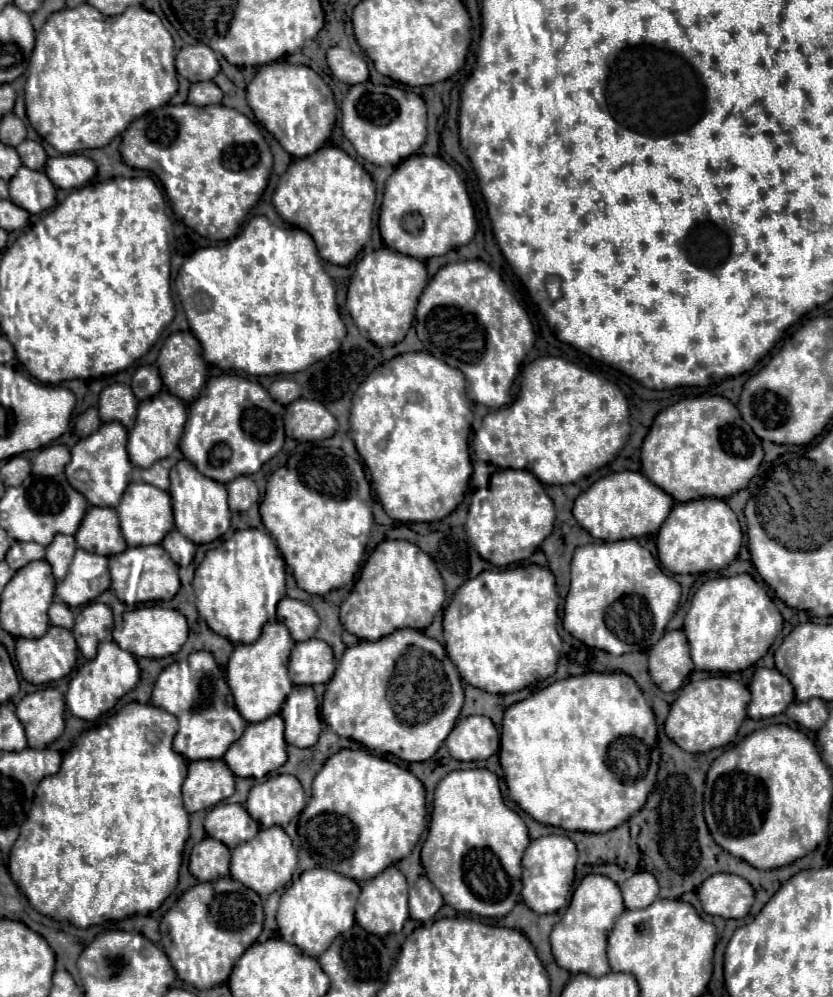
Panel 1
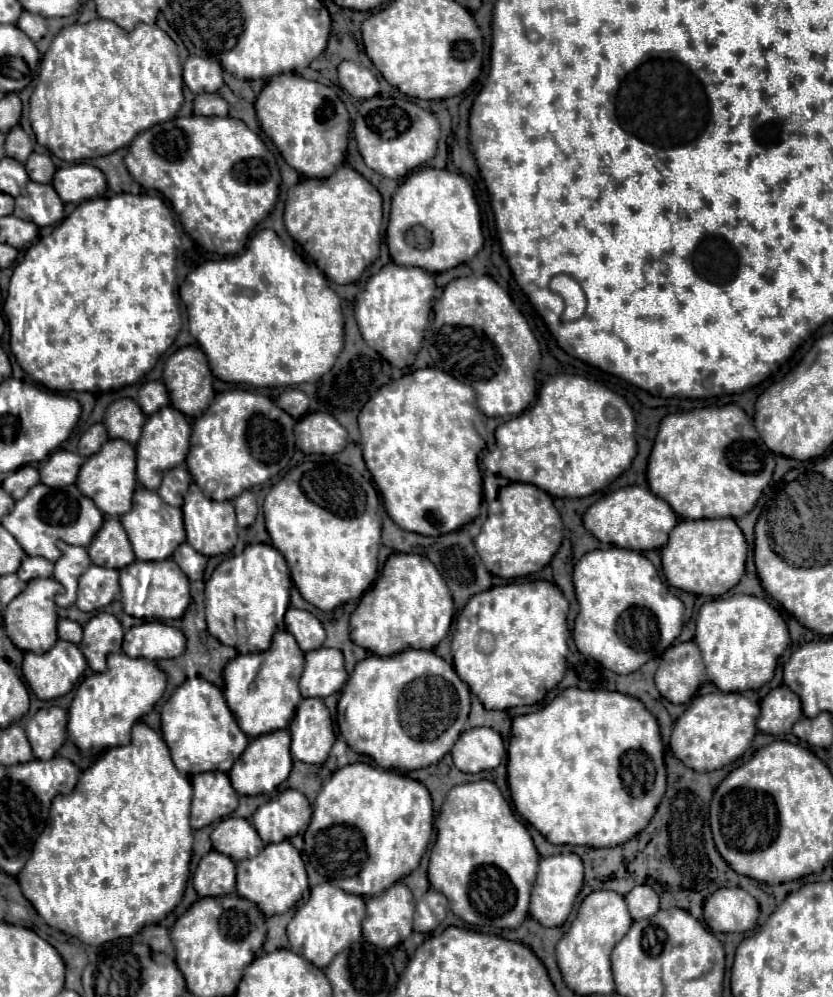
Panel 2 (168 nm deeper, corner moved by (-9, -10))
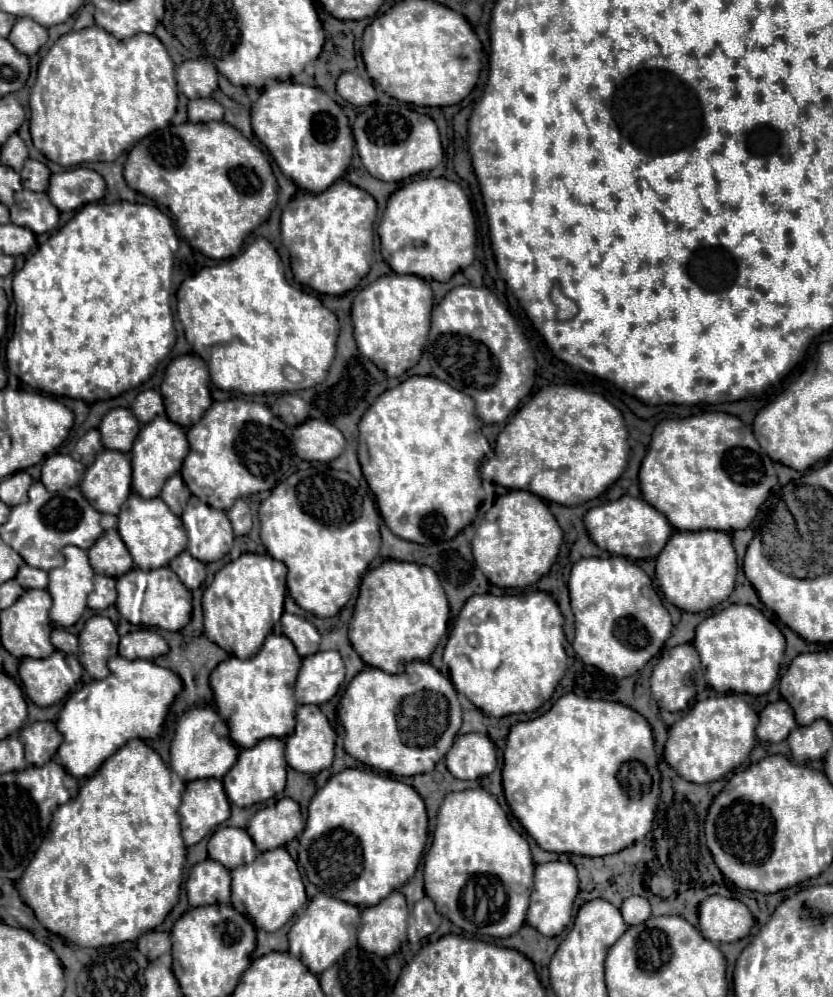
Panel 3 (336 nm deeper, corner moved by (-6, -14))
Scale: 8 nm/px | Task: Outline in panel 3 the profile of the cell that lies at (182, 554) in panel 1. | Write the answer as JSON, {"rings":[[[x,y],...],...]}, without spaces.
{"rings":[[[182,551],[180,555],[176,555],[170,561],[170,569],[182,579],[182,583],[186,583],[188,589],[196,589],[204,583],[206,579],[206,569],[204,563],[194,559],[188,551]]]}

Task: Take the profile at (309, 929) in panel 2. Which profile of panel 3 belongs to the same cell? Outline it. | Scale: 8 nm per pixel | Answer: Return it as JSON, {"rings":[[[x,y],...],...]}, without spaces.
{"rings":[[[318,893],[310,899],[308,907],[296,917],[288,941],[290,941],[290,955],[302,959],[302,963],[314,973],[320,975],[324,969],[334,965],[352,945],[356,945],[356,931],[360,923],[360,909],[350,903],[342,903],[326,893]]]}

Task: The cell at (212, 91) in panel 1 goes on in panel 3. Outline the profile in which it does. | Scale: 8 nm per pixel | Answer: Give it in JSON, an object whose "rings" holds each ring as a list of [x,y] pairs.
{"rings":[[[212,97],[188,101],[188,121],[192,123],[222,121],[222,117],[224,117],[224,107],[216,103]]]}

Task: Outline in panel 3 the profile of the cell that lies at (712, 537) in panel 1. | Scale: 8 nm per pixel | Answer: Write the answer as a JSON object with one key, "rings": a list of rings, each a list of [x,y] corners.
{"rings":[[[674,531],[656,559],[656,579],[662,593],[670,603],[692,613],[706,611],[728,599],[734,591],[736,573],[736,549],[724,531]]]}

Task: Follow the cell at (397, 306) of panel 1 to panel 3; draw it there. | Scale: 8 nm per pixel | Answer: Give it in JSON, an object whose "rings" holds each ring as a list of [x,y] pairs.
{"rings":[[[382,275],[374,283],[366,285],[352,303],[354,339],[362,355],[376,363],[390,377],[400,377],[406,369],[414,367],[420,359],[426,335],[430,333],[432,289],[416,275]]]}

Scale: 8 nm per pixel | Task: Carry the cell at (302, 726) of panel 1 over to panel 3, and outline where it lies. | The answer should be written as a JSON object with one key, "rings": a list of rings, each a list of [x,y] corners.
{"rings":[[[300,705],[296,729],[286,737],[286,761],[292,769],[316,775],[334,759],[336,733],[318,705]]]}

